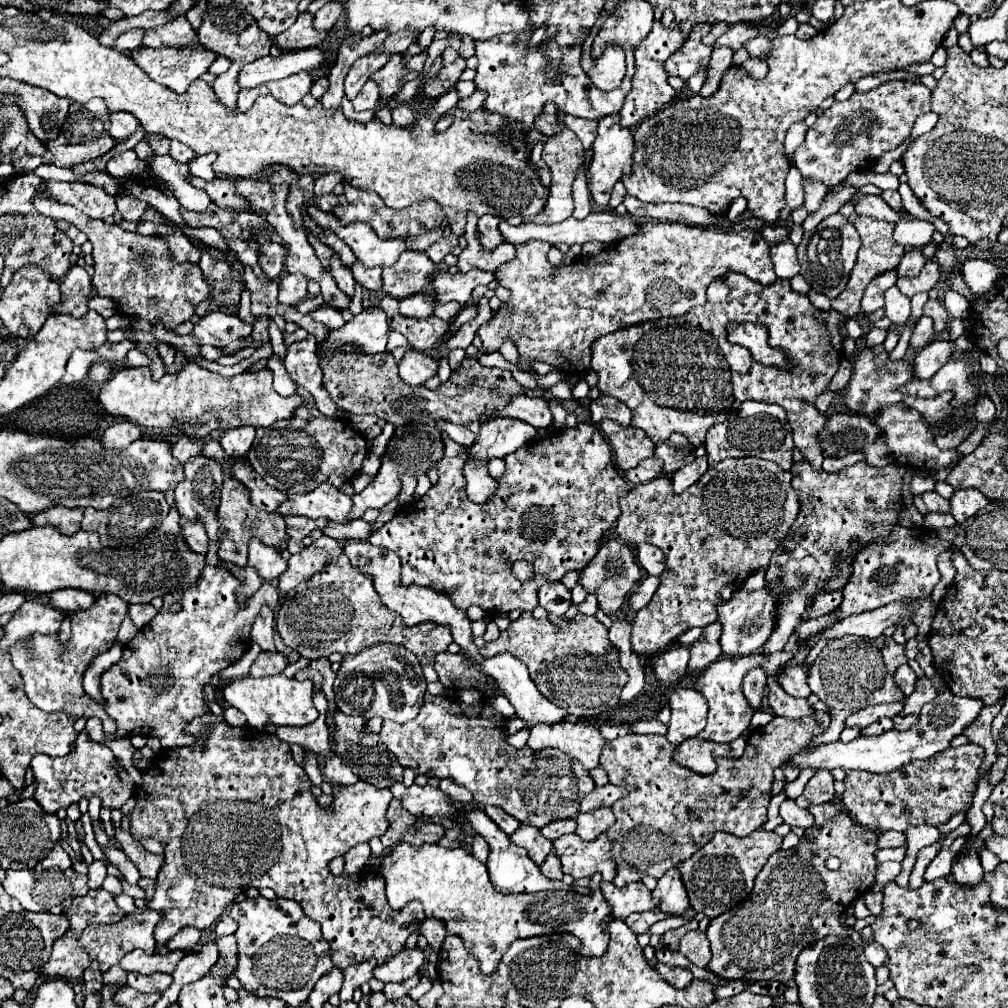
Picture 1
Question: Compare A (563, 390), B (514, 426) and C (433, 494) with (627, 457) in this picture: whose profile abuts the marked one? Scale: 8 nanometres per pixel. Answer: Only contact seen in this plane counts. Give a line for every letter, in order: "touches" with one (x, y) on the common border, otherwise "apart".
A: apart
B: apart
C: touches (610, 448)

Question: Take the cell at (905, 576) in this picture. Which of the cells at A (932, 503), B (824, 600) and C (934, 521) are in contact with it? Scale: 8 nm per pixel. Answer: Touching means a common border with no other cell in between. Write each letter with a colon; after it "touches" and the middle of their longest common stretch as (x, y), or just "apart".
A: apart
B: touches (840, 603)
C: touches (928, 528)

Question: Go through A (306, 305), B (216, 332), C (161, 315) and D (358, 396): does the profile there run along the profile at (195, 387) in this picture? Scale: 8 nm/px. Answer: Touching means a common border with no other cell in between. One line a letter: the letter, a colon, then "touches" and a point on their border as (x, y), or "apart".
A: apart
B: apart
C: apart
D: apart

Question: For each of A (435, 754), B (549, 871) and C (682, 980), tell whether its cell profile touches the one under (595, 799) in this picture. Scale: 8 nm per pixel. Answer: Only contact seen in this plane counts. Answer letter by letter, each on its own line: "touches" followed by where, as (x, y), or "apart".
A: touches (583, 798)
B: apart
C: apart

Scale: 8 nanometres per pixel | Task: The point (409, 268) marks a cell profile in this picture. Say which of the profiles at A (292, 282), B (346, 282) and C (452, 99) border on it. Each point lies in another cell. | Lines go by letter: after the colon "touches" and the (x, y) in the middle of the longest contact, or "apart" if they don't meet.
A: apart
B: apart
C: apart

